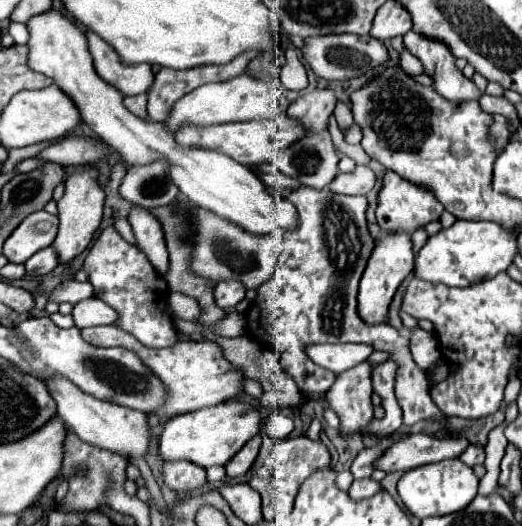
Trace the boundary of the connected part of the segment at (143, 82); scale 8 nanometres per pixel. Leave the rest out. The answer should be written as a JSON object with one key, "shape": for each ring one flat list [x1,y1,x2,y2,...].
{"shape":[[88,32,86,36,90,54,94,58,94,68,100,78,118,88,124,96,146,94,150,90,150,84,154,82,154,72,150,64,122,64,110,44,106,44,94,32]]}

